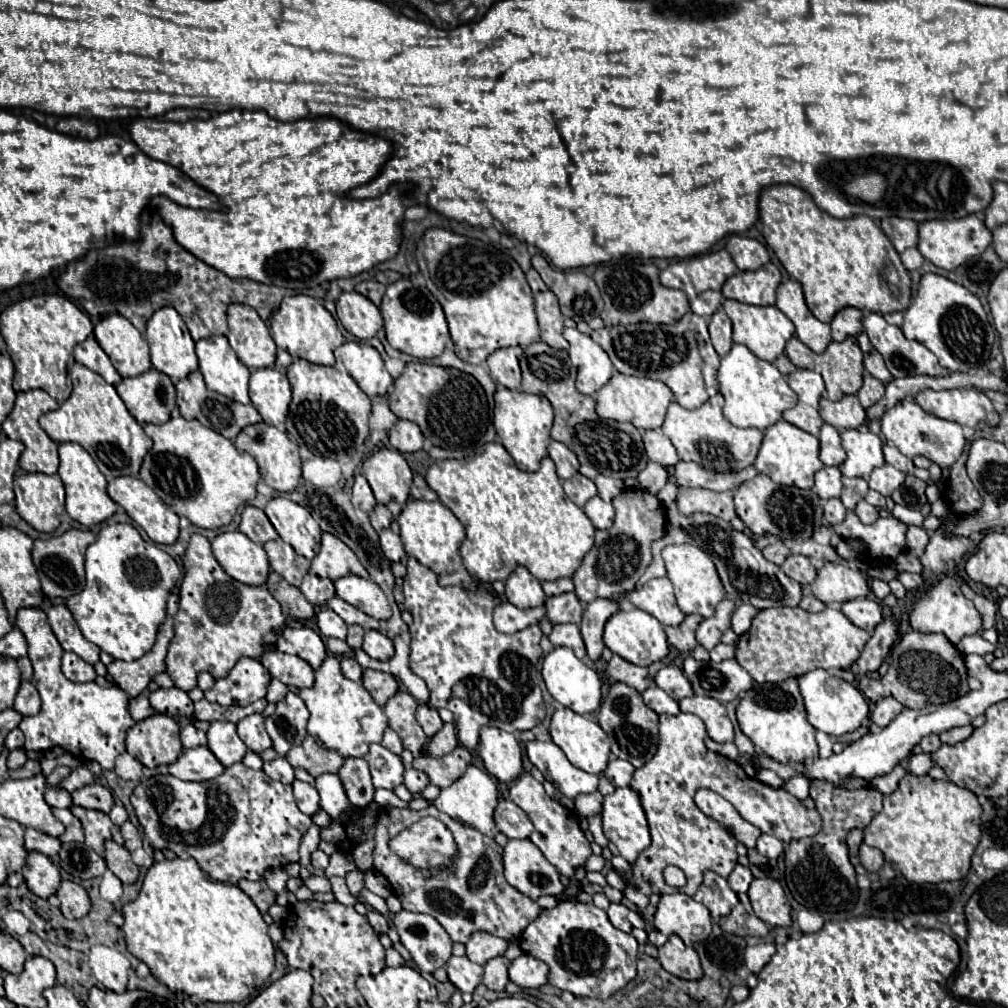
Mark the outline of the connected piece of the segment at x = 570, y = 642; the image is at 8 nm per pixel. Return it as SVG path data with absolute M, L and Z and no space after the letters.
M555 624L553 632L549 634L549 640L551 640L553 646L571 648L575 652L575 656L581 658L581 660L587 656L585 644L583 644L583 638L581 638L577 624Z

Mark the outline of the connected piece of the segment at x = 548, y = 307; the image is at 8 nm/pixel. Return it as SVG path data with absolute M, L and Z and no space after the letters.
M551 290L535 296L535 312L541 328L541 340L551 348L569 348L569 342L563 338L563 314Z

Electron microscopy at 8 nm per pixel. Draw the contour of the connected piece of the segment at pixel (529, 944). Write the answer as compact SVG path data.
M563 900L557 908L543 910L543 914L523 930L519 946L525 954L549 966L549 984L575 996L605 1000L637 976L637 966L633 968L633 960L639 960L637 940L617 930L605 910L599 910L595 904Z

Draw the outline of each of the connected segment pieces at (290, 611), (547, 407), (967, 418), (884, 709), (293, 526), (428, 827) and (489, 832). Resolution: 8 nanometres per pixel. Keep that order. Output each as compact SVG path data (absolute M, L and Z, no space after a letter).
M271 572L267 578L267 590L281 604L283 612L297 620L311 620L315 610L313 604L303 596L303 592L291 584L287 584L279 574Z
M499 388L495 392L495 416L493 426L497 430L497 436L505 450L513 456L519 470L535 472L539 470L541 460L547 456L547 444L549 444L549 432L553 424L553 408L551 402L537 394L527 394L519 390L507 390Z
M955 388L955 390L923 390L915 396L915 402L939 418L957 422L971 428L993 428L999 424L999 414L991 400L977 388Z
M883 698L875 704L875 710L871 712L871 720L879 728L885 728L901 710L903 710L903 704L899 704L895 698Z
M279 496L267 502L265 514L283 542L291 544L297 554L305 556L307 560L313 560L319 554L321 528L303 506Z
M425 816L391 840L391 850L417 868L437 868L455 856L455 840L443 822Z
M469 764L461 778L457 778L451 786L441 788L441 794L433 804L437 806L439 812L445 812L453 820L459 820L467 826L473 826L479 832L483 832L485 836L493 838L499 834L499 830L495 828L495 820L493 820L493 810L497 806L497 798L499 798L499 792L497 792L495 782L491 780L491 776L485 770L479 770L473 764Z

